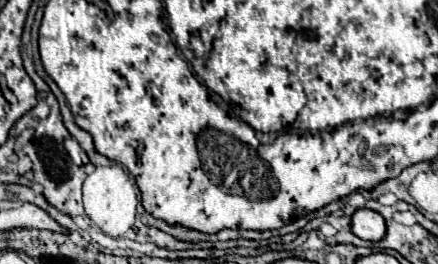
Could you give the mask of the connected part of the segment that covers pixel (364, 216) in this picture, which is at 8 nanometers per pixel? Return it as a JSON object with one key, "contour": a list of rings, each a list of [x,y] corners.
{"contour":[[[370,209],[354,211],[352,221],[350,221],[350,229],[354,235],[358,235],[360,239],[366,239],[366,241],[378,241],[386,233],[384,217],[376,211],[370,211]]]}

